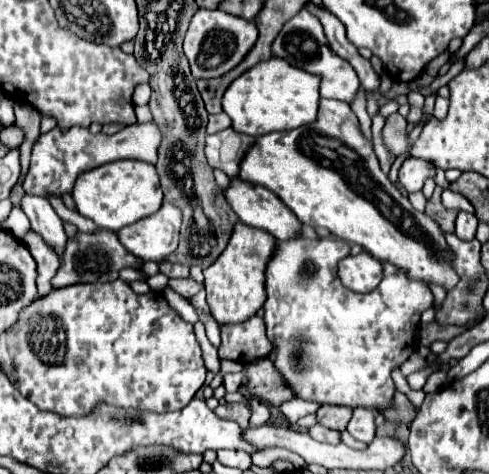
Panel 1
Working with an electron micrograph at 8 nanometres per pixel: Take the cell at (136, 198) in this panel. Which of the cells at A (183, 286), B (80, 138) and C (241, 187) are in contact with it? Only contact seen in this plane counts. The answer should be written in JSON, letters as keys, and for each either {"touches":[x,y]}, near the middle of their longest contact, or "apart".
{"A":"apart","B":{"touches":[110,162]},"C":"apart"}

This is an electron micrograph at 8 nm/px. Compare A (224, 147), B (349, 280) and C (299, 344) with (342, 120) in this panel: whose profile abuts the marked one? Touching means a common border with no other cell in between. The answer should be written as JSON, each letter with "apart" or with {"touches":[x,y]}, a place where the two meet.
{"A":{"touches":[244,155]},"B":{"touches":[373,257]},"C":{"touches":[405,273]}}

